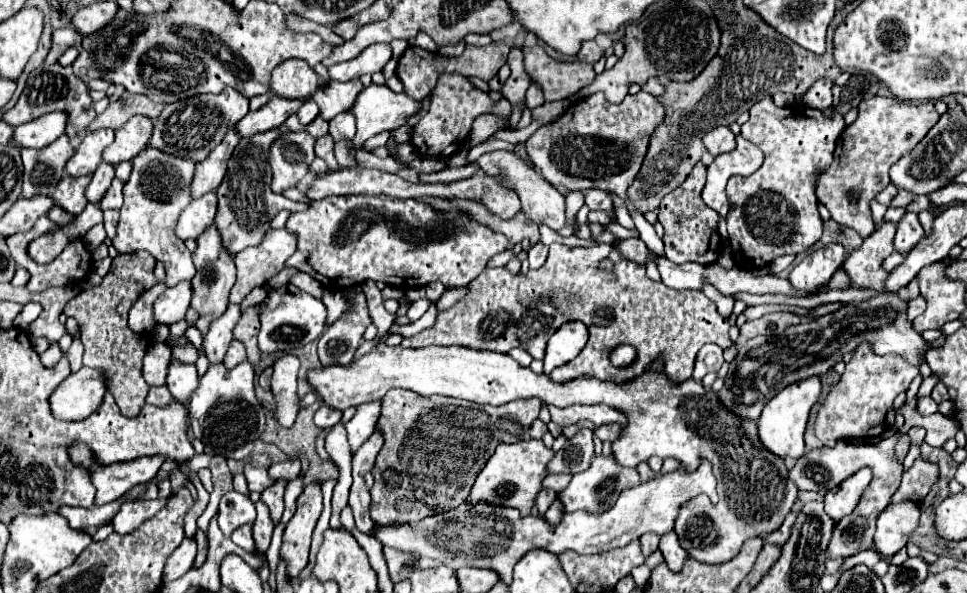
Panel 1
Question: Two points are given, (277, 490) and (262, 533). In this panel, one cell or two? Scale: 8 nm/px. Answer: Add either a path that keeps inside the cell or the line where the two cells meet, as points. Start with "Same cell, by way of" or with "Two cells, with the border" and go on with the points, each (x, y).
Two cells, with the border (261, 500), (264, 503), (266, 503), (267, 508), (270, 510), (272, 521), (274, 521), (276, 525)

